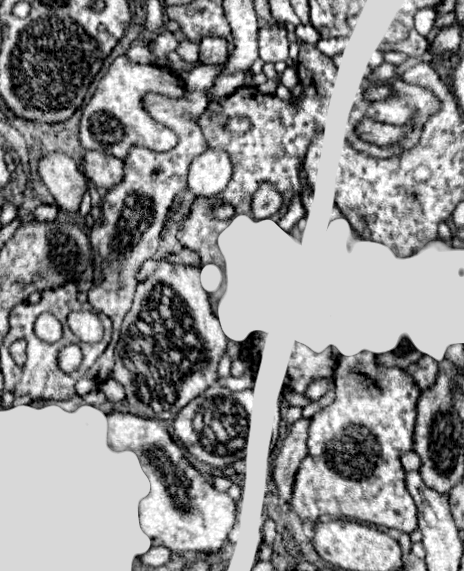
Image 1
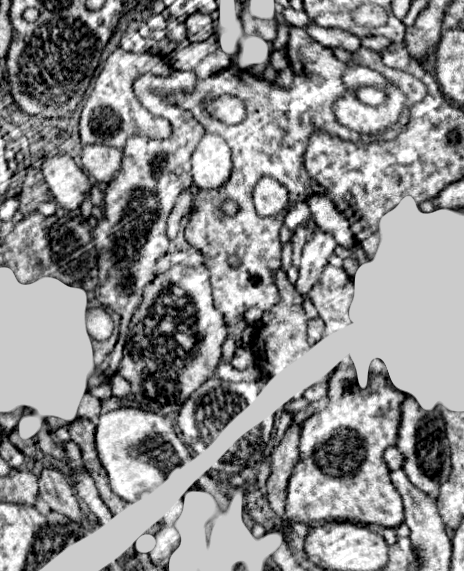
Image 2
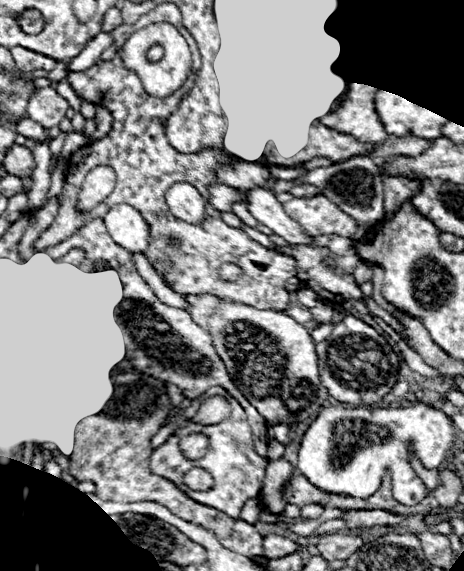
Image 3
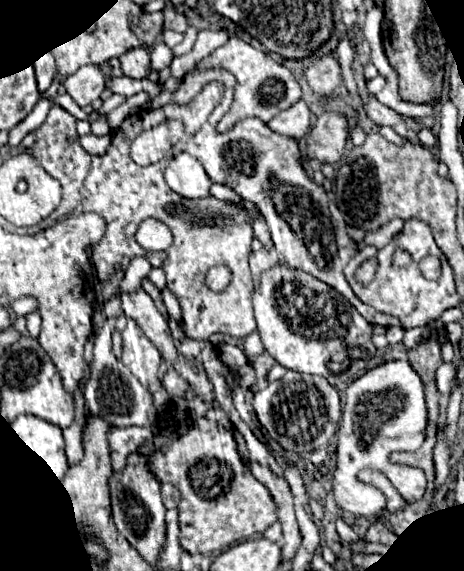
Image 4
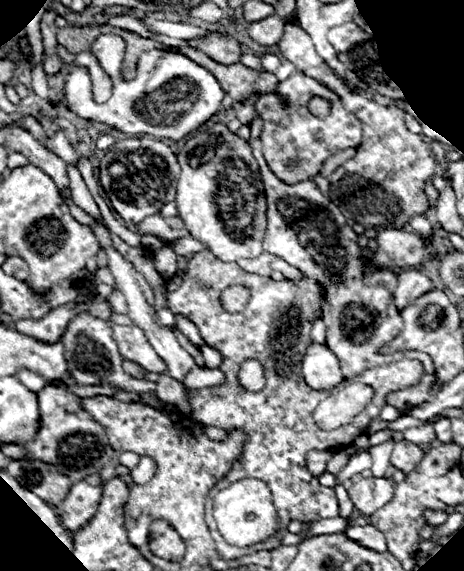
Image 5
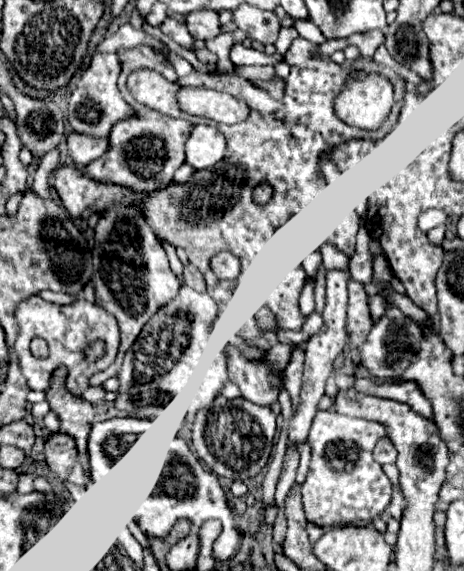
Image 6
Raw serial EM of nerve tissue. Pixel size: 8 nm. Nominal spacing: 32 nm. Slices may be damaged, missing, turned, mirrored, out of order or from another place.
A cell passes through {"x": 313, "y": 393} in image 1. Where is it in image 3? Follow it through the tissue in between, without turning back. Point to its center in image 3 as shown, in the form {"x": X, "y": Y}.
{"x": 363, "y": 272}

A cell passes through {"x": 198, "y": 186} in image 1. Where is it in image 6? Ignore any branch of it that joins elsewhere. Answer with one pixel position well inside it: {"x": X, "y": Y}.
{"x": 206, "y": 147}

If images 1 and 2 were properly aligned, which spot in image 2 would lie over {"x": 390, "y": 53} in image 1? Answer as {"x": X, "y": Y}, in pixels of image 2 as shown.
{"x": 367, "y": 36}

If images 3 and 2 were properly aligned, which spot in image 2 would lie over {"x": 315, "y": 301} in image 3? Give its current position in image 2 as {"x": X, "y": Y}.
{"x": 250, "y": 346}

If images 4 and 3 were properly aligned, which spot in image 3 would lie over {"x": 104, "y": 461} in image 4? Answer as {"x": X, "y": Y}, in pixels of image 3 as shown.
{"x": 418, "y": 174}

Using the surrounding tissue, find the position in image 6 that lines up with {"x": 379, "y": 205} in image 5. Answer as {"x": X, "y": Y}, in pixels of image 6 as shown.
{"x": 58, "y": 234}

